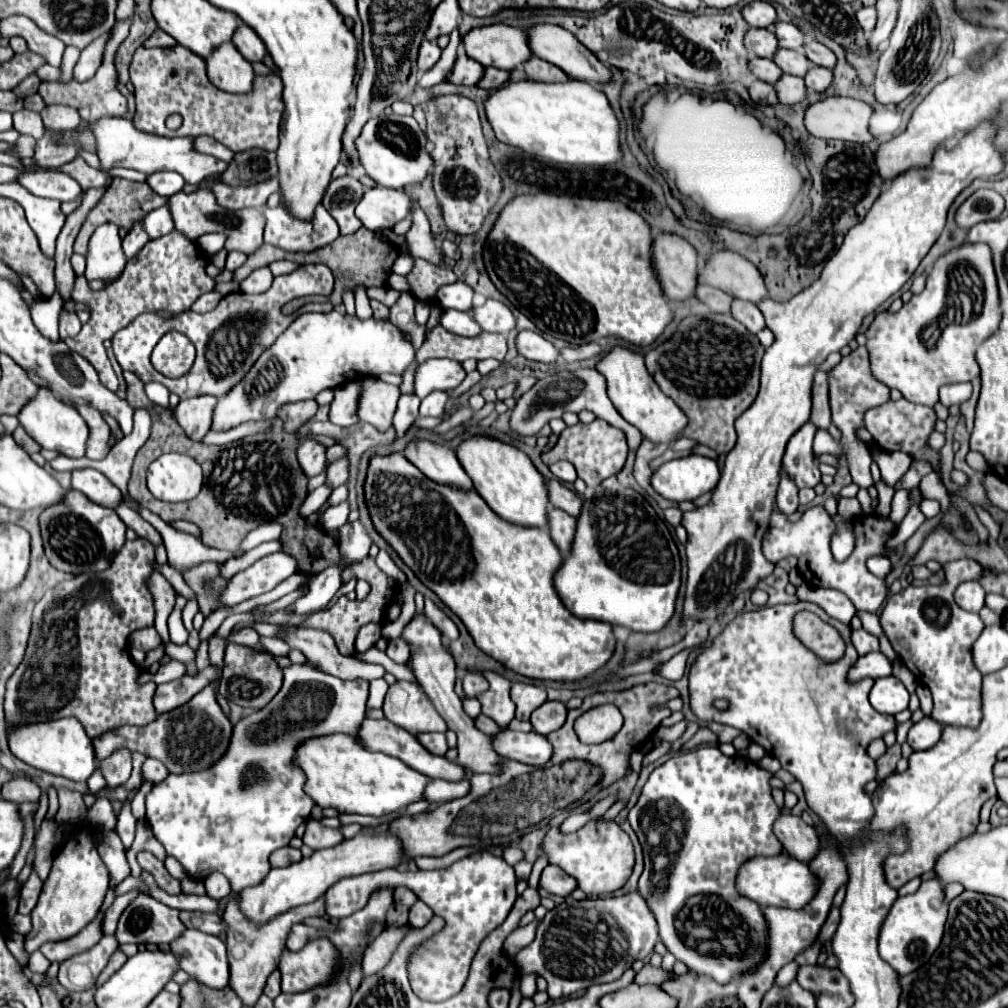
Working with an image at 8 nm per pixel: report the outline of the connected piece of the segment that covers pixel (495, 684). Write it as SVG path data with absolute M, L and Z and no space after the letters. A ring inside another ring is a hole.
M478 670L490 682L490 688L480 694L482 714L492 718L500 728L508 728L510 720L514 718L514 702L510 700L510 682L496 672Z

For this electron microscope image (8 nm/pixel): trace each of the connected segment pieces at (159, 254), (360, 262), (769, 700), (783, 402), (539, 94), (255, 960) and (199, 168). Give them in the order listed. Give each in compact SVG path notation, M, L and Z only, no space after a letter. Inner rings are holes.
M174 229L170 234L150 240L132 262L126 264L124 272L116 282L106 286L104 290L90 290L88 280L84 276L76 278L72 298L90 308L90 320L82 326L80 334L68 338L66 344L72 352L84 356L94 370L98 372L100 382L112 392L118 388L118 378L110 366L106 348L102 342L112 338L114 332L128 326L138 314L168 310L172 314L180 314L190 310L190 306L206 292L214 288L214 280L204 270L206 258L196 248L196 242L187 239Z
M362 226L358 232L354 232L354 234L350 234L350 236L340 236L340 238L334 240L332 244L328 244L328 246L324 246L324 248L318 248L318 250L314 250L314 252L308 252L308 254L306 254L306 252L284 252L284 250L280 250L280 248L274 248L274 246L270 246L270 244L264 244L262 248L258 248L258 250L246 260L244 266L240 266L240 268L234 272L232 282L240 284L250 272L254 272L256 268L268 266L268 264L272 264L272 262L276 262L276 260L292 260L292 262L296 262L296 264L318 264L318 262L320 262L320 264L326 264L326 266L332 270L334 278L336 278L336 286L334 286L334 294L330 296L330 302L332 302L334 306L340 306L340 304L342 304L342 294L344 294L346 290L354 292L356 286L364 286L364 288L384 286L384 284L388 282L390 274L392 274L392 264L394 264L396 256L398 256L398 250L396 250L392 244L378 242L378 240L374 238L374 234Z
M794 602L794 604L776 604L766 606L754 612L744 612L732 620L724 632L714 640L710 648L706 648L690 670L690 706L692 712L702 722L720 722L742 730L752 742L760 744L768 754L776 756L784 770L788 770L804 788L806 802L810 810L814 810L822 822L828 826L830 834L836 838L846 838L858 834L862 828L870 826L874 816L872 800L864 792L864 784L874 780L876 764L868 758L866 748L874 738L882 738L884 732L894 730L896 720L892 716L884 716L876 712L868 702L868 692L874 679L864 678L856 684L846 680L850 666L858 660L856 648L850 640L850 626L830 618L818 604L812 602ZM800 610L810 610L818 614L824 622L832 624L846 642L846 654L838 662L826 664L820 662L810 650L798 642L792 634L792 616ZM714 700L726 700L726 710L716 710Z
M980 124L968 136L960 140L960 144L952 150L936 150L932 166L928 170L910 170L892 180L890 188L874 202L870 212L862 222L858 222L852 230L848 230L844 244L840 250L828 260L822 270L822 276L806 290L796 294L792 300L780 304L772 300L756 302L760 312L764 314L766 326L774 332L776 342L766 350L762 358L762 376L760 376L760 392L752 406L736 418L736 446L726 454L722 478L712 492L708 504L686 512L682 518L682 526L688 530L686 542L686 560L688 560L688 578L686 578L686 596L682 622L714 622L718 620L726 606L740 594L752 590L760 580L774 572L774 564L768 562L762 554L762 538L764 530L768 530L768 516L774 510L774 498L780 482L780 464L786 450L786 444L794 432L798 432L810 418L812 408L812 376L816 366L826 360L828 354L840 352L848 340L852 340L864 320L866 314L874 312L882 302L886 302L892 294L896 294L914 274L922 258L928 254L932 244L938 240L946 214L954 198L974 180L974 178L990 178L998 174L1004 166L1002 154L994 150L992 144L994 126Z
M506 82L484 100L484 110L500 142L552 162L604 166L622 158L618 120L606 96L590 82Z
M234 896L230 900L228 908L222 914L224 922L228 924L226 948L228 948L228 964L230 964L230 986L242 998L244 1004L248 1004L248 1006L258 1004L258 998L262 996L262 990L266 986L266 978L280 962L280 954L286 948L286 940L288 940L292 926L302 924L310 916L324 916L324 896L320 896L312 904L304 904L300 908L292 908L292 910L284 912L282 916L268 922L266 926L254 926L252 922L248 922L238 908L238 898Z
M102 118L96 124L82 124L86 128L90 128L96 136L96 144L98 144L98 158L102 164L102 170L114 168L114 166L122 166L122 168L134 168L138 172L144 174L152 174L156 170L172 170L178 172L186 184L198 184L208 176L220 174L226 170L226 162L210 156L210 154L202 154L194 148L194 138L162 138L162 136L154 136L154 134L146 134L140 132L132 126L132 122L128 118Z

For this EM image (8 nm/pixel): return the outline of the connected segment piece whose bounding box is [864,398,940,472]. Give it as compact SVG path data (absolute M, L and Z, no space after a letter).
M888 400L884 406L878 406L874 410L866 412L866 430L872 434L874 442L886 450L886 452L904 452L908 454L912 460L916 462L928 462L932 466L934 472L940 472L940 452L932 450L928 446L928 438L934 432L934 424L936 424L936 412L928 406L920 406L920 404L912 404L908 400Z

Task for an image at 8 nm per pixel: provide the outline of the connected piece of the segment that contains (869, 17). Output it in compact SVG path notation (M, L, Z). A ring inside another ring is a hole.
M862 8L856 12L856 20L860 22L860 28L870 34L870 30L876 26L876 8Z

